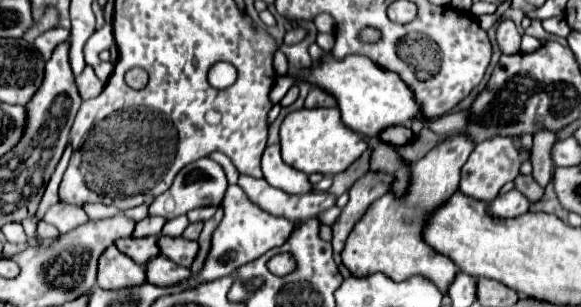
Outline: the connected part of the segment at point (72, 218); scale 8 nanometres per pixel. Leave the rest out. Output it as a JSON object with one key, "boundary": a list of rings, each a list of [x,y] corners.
{"boundary":[[[56,204],[56,206],[52,206],[52,208],[46,212],[44,220],[46,220],[48,224],[54,224],[54,226],[60,230],[60,234],[66,234],[66,232],[70,232],[72,228],[78,228],[78,226],[86,224],[86,222],[88,222],[88,216],[86,216],[86,212],[84,212],[82,208],[72,208],[72,206]]]}

